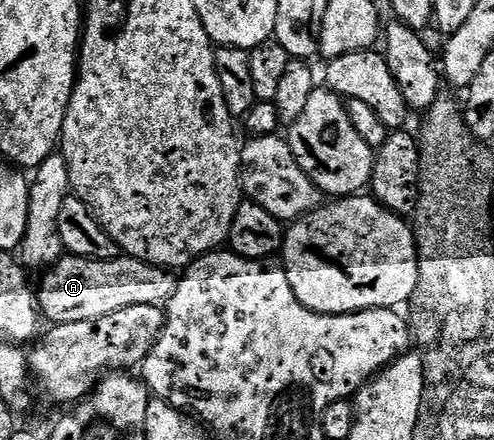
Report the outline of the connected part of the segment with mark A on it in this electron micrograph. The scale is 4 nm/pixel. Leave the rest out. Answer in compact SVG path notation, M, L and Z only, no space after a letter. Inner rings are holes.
M63 255L41 275L42 282L36 285L36 305L50 325L84 323L112 315L112 311L124 311L124 307L165 306L176 284L175 274L161 265L150 265L125 255L119 255L115 261Z

